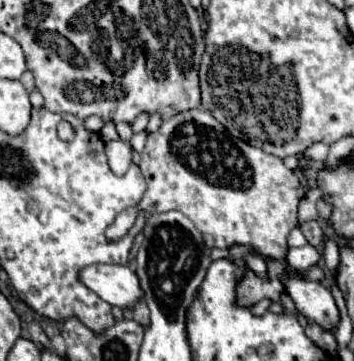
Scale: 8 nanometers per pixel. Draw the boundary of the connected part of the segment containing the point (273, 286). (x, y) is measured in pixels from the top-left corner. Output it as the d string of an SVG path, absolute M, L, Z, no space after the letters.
M267 260L267 266L269 266L269 280L261 280L249 270L249 278L241 282L241 298L237 298L237 302L241 306L253 306L259 300L269 298L273 302L281 302L287 314L295 314L293 302L289 302L289 294L285 294L285 286L277 282L277 274L281 274L281 266L269 260Z

